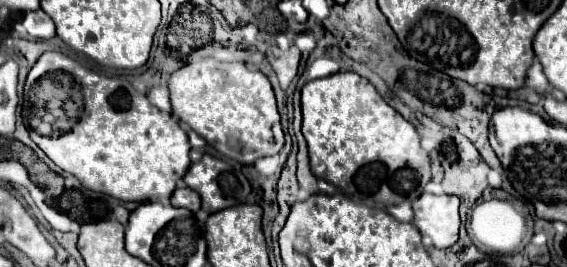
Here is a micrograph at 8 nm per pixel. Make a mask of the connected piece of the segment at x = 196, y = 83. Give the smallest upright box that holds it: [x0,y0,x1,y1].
[169,58,285,164]

